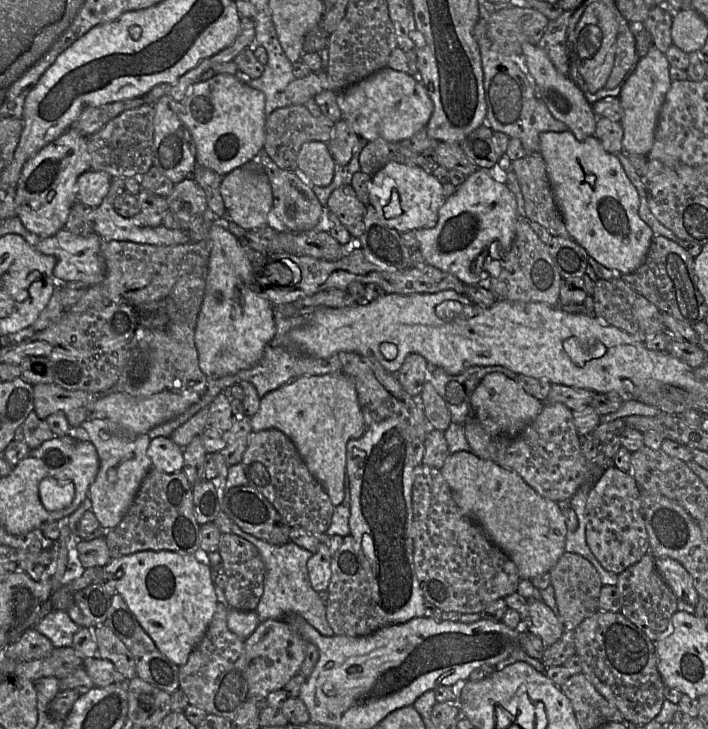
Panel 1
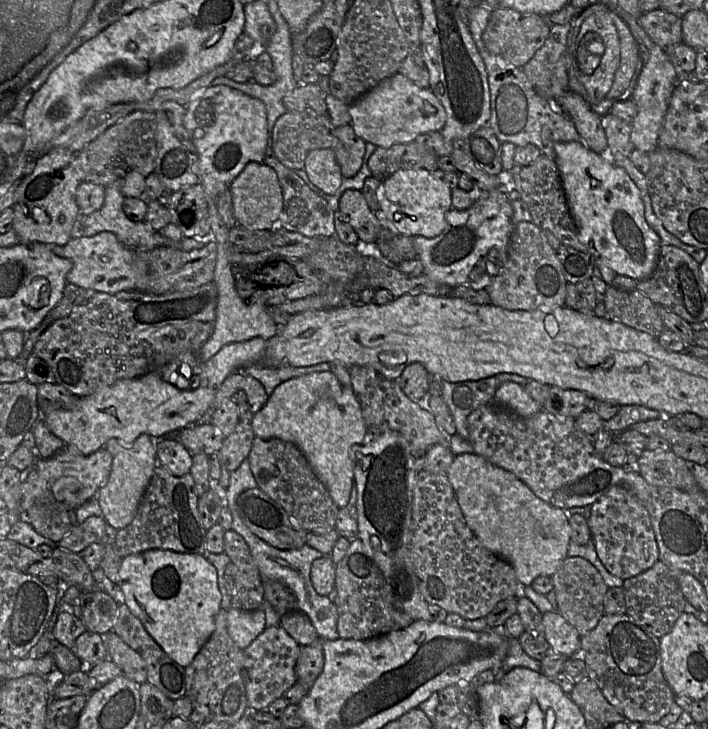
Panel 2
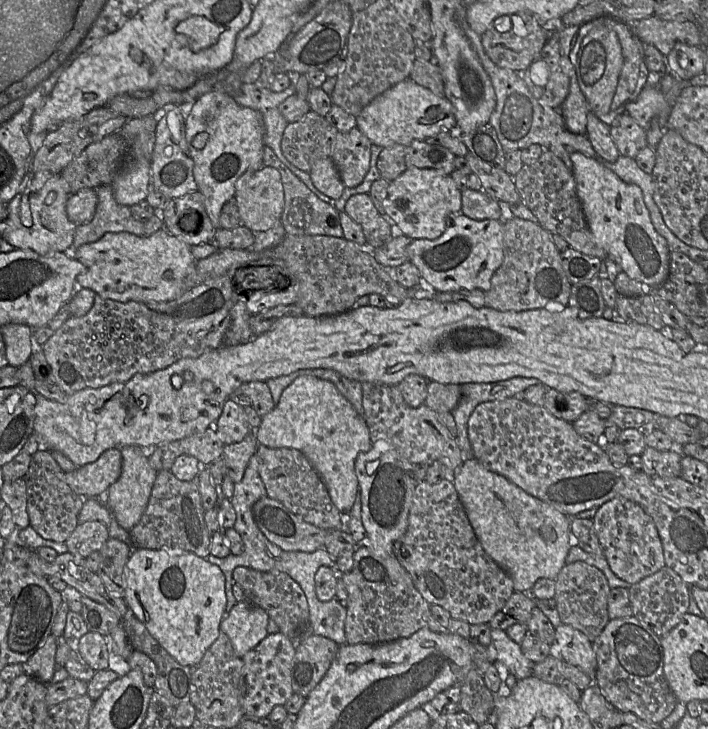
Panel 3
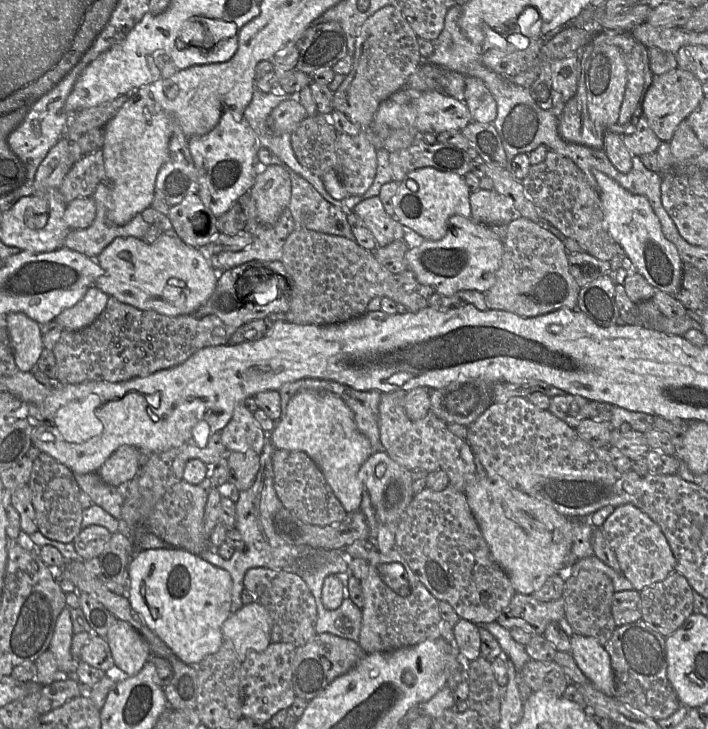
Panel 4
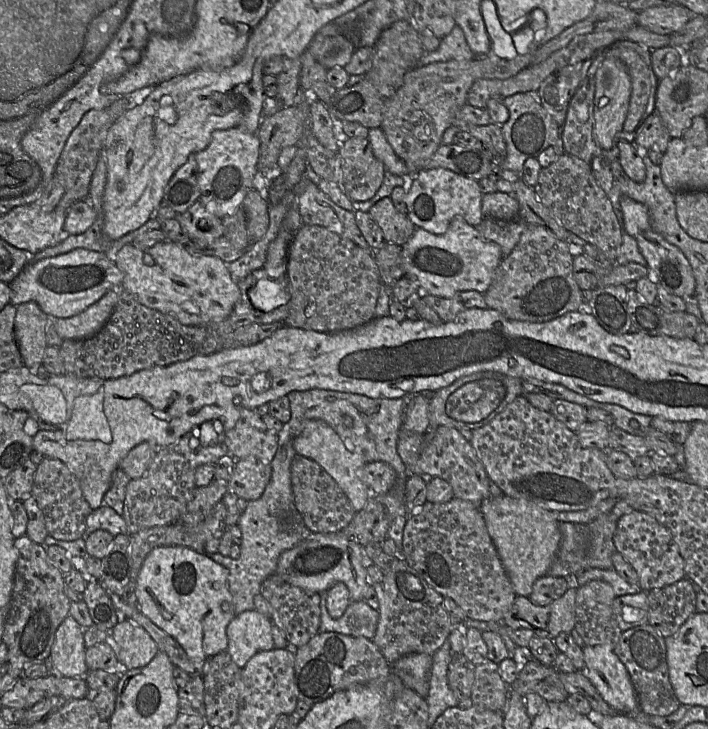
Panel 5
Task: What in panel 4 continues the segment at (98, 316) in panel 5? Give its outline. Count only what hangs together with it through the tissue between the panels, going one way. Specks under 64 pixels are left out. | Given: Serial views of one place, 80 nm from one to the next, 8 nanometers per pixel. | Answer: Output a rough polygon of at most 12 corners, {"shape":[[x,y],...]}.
{"shape":[[90,287],[73,307],[55,321],[77,331],[104,311],[109,296]]}

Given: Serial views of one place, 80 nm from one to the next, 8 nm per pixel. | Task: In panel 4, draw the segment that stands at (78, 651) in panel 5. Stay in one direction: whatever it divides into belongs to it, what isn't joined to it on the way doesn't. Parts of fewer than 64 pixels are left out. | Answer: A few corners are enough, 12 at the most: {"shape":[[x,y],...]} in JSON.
{"shape":[[70,608],[60,613],[50,644],[58,669],[73,675]]}

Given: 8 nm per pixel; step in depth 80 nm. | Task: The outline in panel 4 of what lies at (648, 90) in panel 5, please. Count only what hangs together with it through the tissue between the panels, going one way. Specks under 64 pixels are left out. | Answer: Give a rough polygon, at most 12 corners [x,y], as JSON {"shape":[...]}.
{"shape":[[626,34],[598,40],[624,56],[627,84],[618,124],[632,121],[654,79],[648,48]]}

